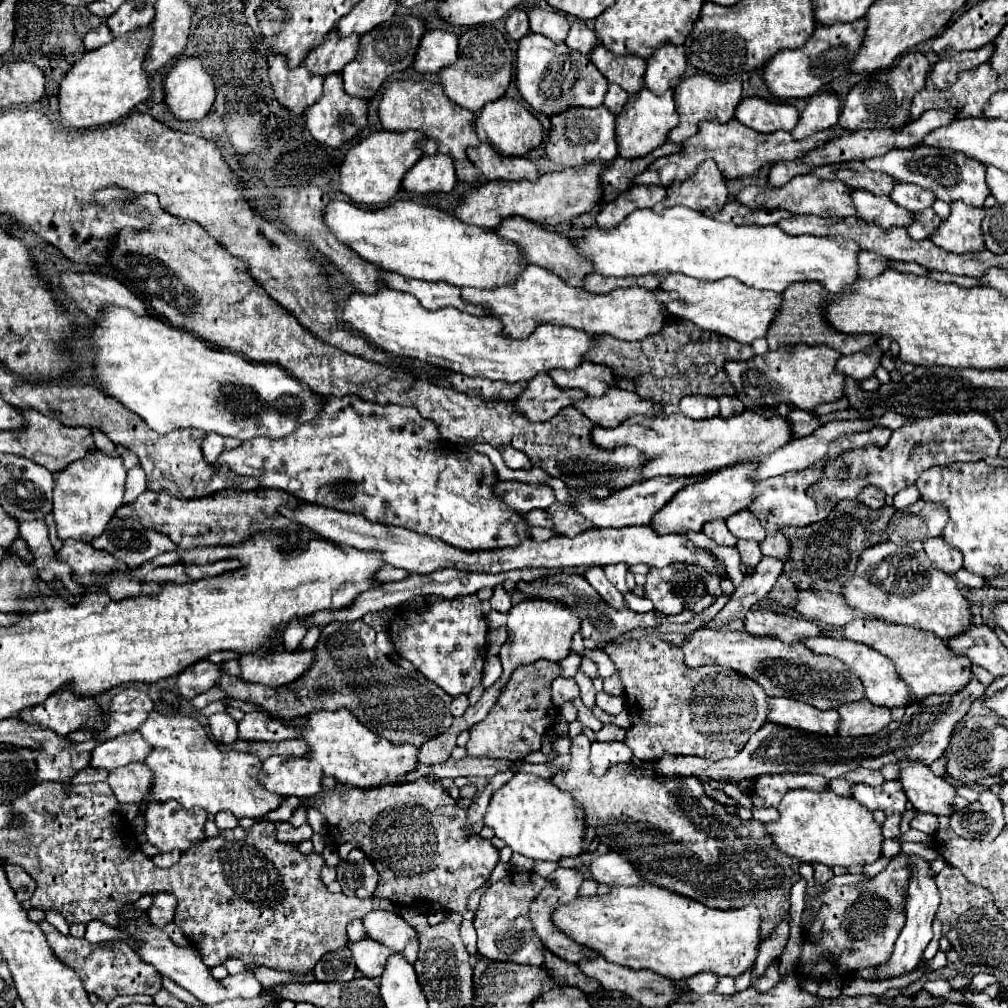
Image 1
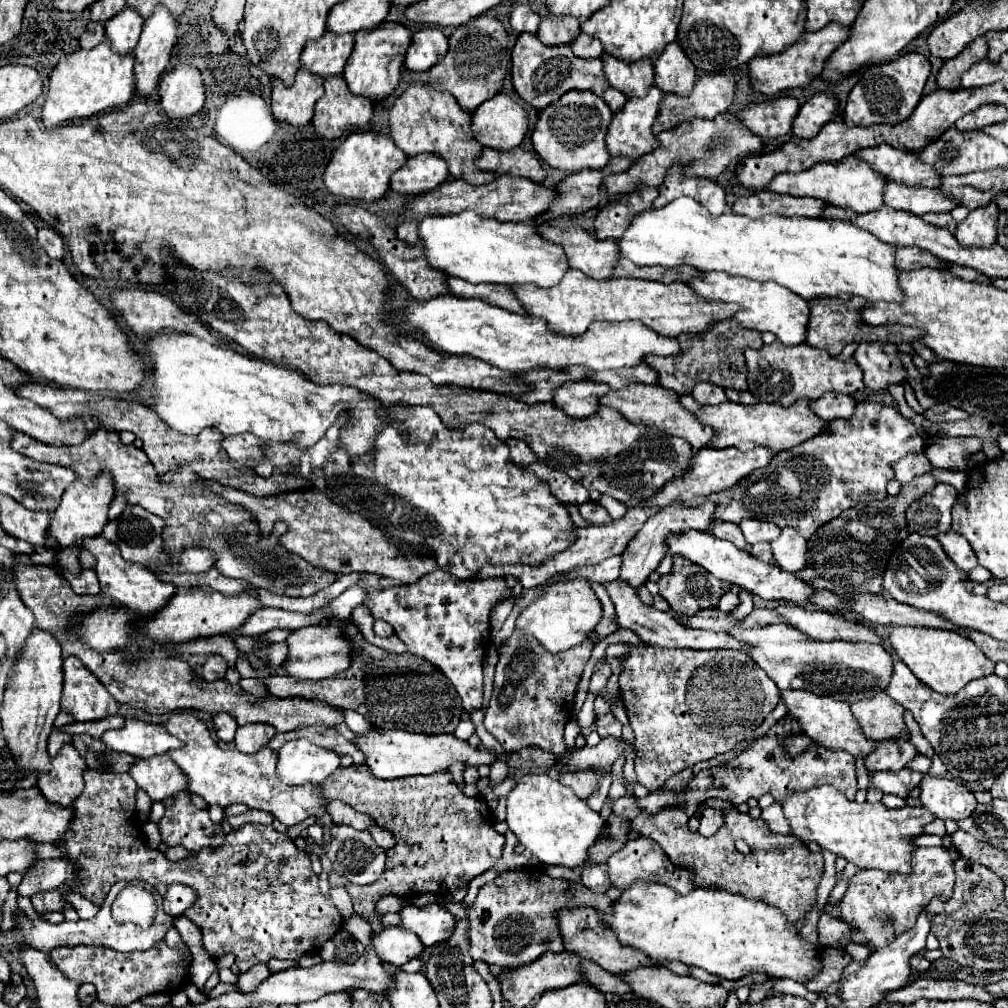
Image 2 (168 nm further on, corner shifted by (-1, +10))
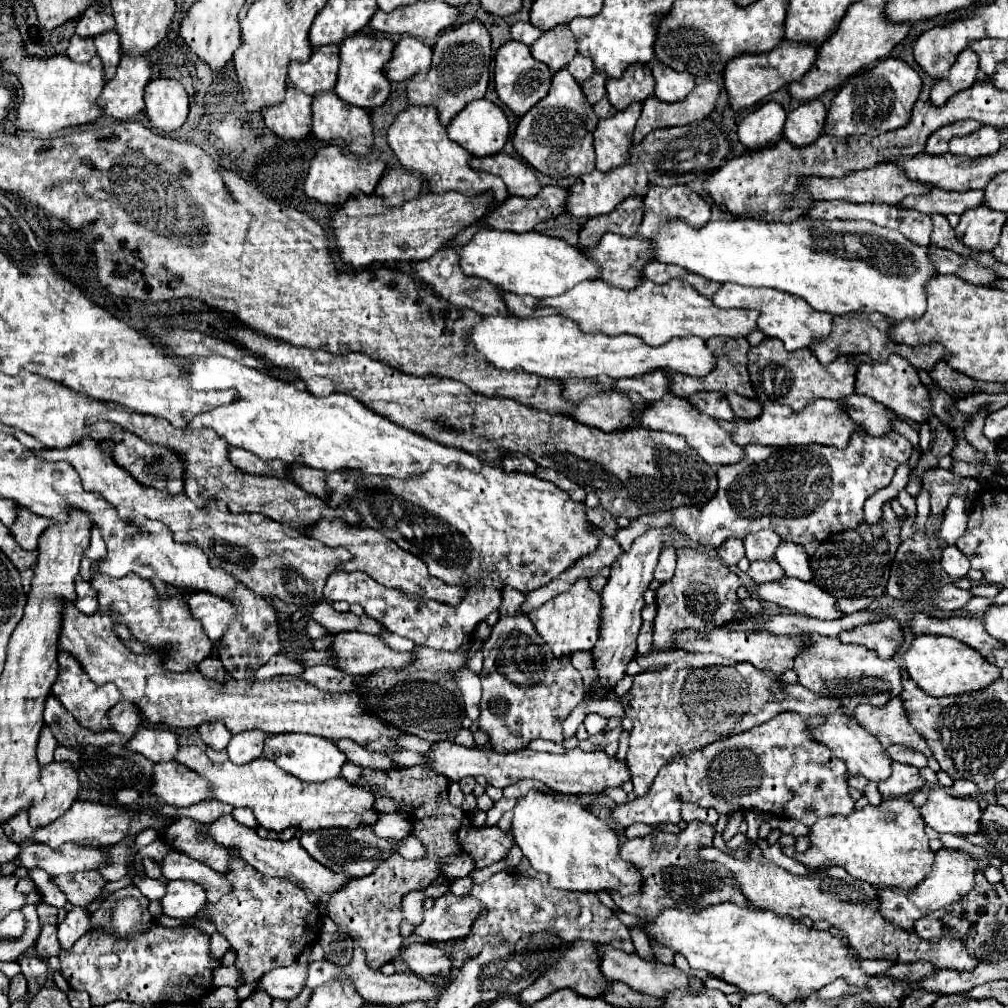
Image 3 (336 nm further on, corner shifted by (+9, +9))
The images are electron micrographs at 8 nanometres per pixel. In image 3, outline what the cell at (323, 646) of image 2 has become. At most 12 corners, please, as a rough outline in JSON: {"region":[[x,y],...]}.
{"region":[[337,633],[331,647],[351,675],[401,671],[413,653],[393,651],[381,637]]}

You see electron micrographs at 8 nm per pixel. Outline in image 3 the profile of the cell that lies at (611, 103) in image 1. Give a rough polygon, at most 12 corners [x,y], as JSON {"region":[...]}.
{"region":[[609,99],[593,105],[599,119],[615,115],[615,107]]}

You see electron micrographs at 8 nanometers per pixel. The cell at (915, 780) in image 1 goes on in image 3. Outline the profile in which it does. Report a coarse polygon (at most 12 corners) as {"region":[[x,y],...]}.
{"region":[[937,787],[921,807],[937,833],[965,837],[979,831],[983,809]]}

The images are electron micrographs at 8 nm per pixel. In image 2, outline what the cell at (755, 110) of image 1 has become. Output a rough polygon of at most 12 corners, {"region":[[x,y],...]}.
{"region":[[779,96],[737,118],[761,138],[791,132],[799,102]]}

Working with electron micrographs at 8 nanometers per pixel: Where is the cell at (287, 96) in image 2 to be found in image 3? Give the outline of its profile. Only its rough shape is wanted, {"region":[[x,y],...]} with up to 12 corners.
{"region":[[287,87],[285,99],[263,111],[283,141],[311,133],[311,97]]}

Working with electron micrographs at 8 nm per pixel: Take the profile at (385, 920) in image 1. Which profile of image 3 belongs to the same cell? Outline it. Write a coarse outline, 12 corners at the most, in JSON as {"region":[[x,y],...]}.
{"region":[[451,891],[415,929],[437,943],[467,937],[485,905]]}

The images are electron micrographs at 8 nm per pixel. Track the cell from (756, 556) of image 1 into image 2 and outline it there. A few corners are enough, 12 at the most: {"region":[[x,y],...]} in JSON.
{"region":[[767,542],[751,546],[751,556],[761,562],[773,562]]}

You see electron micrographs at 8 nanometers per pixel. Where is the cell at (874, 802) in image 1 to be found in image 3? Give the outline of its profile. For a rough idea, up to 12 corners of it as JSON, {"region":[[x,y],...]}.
{"region":[[893,763],[879,783],[883,799],[911,795],[925,785],[919,769]]}

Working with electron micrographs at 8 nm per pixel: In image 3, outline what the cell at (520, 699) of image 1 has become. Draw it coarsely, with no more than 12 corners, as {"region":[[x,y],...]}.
{"region":[[501,591],[483,647],[481,731],[495,751],[563,741],[581,673]]}

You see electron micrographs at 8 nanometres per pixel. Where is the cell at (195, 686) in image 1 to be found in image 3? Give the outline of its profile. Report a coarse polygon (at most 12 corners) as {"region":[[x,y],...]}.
{"region":[[207,657],[197,667],[217,683],[227,681],[227,671],[217,657]]}

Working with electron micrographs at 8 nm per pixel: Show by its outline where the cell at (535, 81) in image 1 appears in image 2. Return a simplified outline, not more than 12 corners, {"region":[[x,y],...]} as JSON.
{"region":[[523,32],[513,48],[517,94],[537,110],[569,90],[607,88],[599,58]]}

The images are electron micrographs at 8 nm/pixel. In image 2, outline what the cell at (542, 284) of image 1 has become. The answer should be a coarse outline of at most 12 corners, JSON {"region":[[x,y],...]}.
{"region":[[591,280],[511,290],[549,330],[639,320],[661,336],[705,332],[739,308],[683,282]]}

